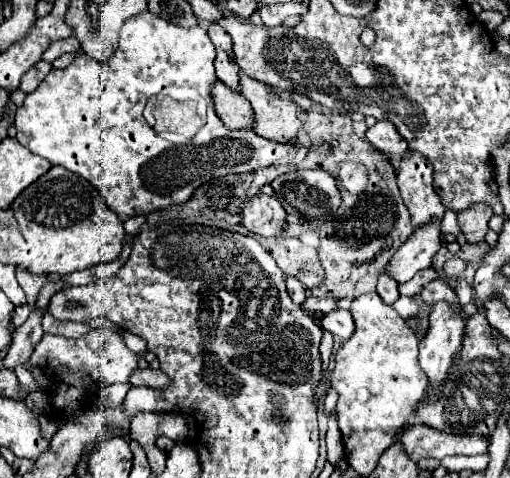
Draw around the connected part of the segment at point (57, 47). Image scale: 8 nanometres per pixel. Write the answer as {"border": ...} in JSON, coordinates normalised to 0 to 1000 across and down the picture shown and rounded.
{"border":[[[141,73],[141,77],[133,77],[133,82],[122,82],[122,86],[102,90],[102,94],[90,103],[90,111],[82,115],[82,123],[90,123],[94,132],[102,132],[110,119],[118,119],[118,115],[125,115],[125,111],[153,111],[153,107],[157,107],[157,90],[153,90],[149,77]]]}

